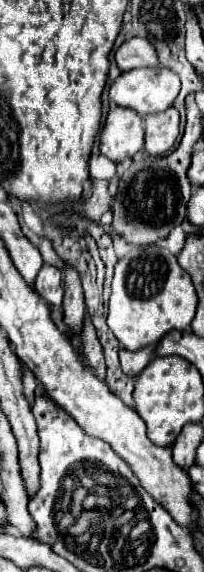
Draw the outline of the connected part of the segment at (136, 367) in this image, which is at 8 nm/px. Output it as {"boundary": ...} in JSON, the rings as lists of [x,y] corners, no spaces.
{"boundary":[[[142,348],[140,352],[128,352],[128,350],[120,350],[120,364],[122,364],[122,372],[126,376],[136,378],[150,362],[150,354],[154,348]]]}

